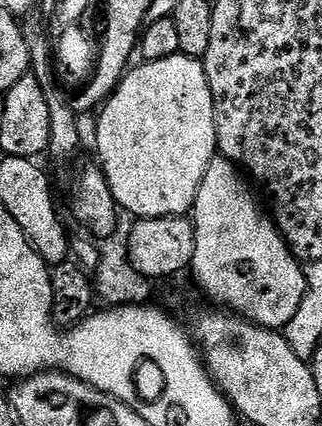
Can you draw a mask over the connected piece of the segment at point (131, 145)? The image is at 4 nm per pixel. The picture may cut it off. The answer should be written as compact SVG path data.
M172 55L163 57L163 61L142 62L141 67L134 66L126 70L125 77L118 85L116 91L105 100L100 108L97 119L97 155L99 166L105 173L105 180L109 182L109 188L113 199L122 212L130 211L137 219L154 219L155 217L171 217L172 215L188 216L193 209L193 203L197 200L199 185L203 185L203 177L211 165L213 156L218 154L217 130L215 129L215 113L213 112L213 98L209 82L205 76L205 65L201 59L193 59L190 55Z

